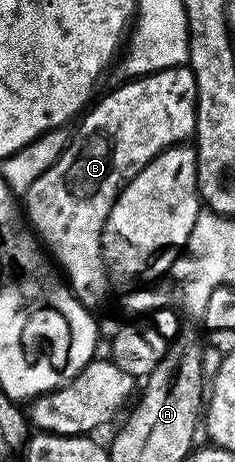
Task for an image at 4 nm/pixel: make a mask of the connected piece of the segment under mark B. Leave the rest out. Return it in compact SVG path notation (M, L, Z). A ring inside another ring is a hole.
M188 66L164 68L150 76L129 78L124 82L126 84L107 93L101 101L98 99L80 117L81 125L74 130L73 136L71 132L57 161L43 170L43 174L39 174L23 194L23 212L28 227L33 229L46 253L55 261L78 302L90 310L97 310L111 289L105 259L101 256L101 235L117 195L129 185L135 174L139 174L139 170L143 170L143 166L147 166L147 162L171 145L188 141L197 131L197 87Z

